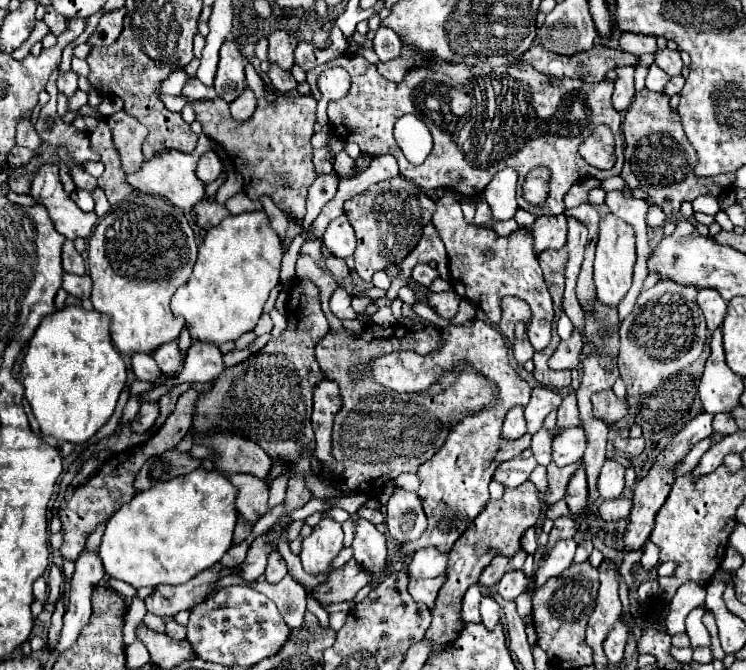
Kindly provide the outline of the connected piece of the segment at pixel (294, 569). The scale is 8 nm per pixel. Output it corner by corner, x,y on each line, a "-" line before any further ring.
284,528
282,538
278,540
278,548
280,548
280,552
282,552
282,558
284,558
286,564
288,564
288,574
290,574
296,582
300,582
302,586
308,586
308,588
313,589
326,581
326,573
310,575
304,571
302,564
300,564
300,558
298,558
296,554
292,554
290,548
288,548
288,542
286,542
286,528

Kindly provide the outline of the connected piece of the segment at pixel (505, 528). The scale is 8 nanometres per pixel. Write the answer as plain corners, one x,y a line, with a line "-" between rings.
524,482
514,490
506,490
500,500
490,500
488,508
482,510
482,514
472,522
472,526
456,540
456,546
450,550
448,556
448,566
446,574
448,580
440,588
440,594
436,598
436,604
432,608
432,624
426,630
426,640
430,640
430,654
436,654
440,650
446,650
456,642
460,636
464,624
462,624
462,596
464,592
478,582
482,570
486,564
492,560
492,554
504,554
506,558
512,558
520,550
520,538
522,534
534,526
540,518
542,512
542,502
540,502
540,492
532,482

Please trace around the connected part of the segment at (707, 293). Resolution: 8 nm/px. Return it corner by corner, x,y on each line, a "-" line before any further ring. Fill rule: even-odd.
702,288
698,290
698,306
704,312
706,318
706,326
708,330
716,330
716,326
722,324
724,314
726,314
726,302
720,298
720,292
714,288

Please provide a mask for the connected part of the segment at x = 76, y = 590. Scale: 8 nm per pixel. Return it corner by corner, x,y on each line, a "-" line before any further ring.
82,550
80,556
76,558
76,570
70,580
70,598
68,598
66,614
64,614
64,628
54,648
58,654
62,654
62,650
72,648
72,644
76,644
80,630
84,628
84,624
88,622
92,614
92,608
90,608
92,590
100,584
104,574
106,572
104,572
100,554

